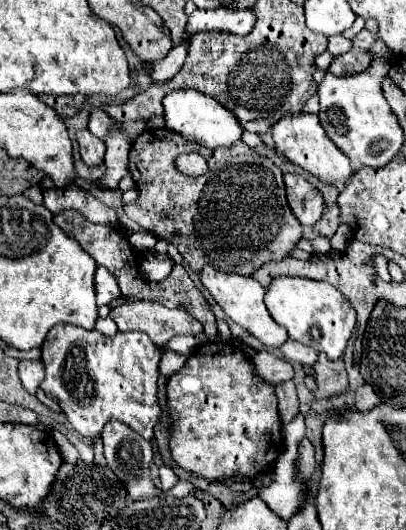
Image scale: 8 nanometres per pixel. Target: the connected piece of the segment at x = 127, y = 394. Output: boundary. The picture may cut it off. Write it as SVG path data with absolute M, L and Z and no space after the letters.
M59 324L49 330L45 344L41 346L41 360L45 364L45 380L41 384L43 392L57 400L61 410L65 412L67 420L75 428L77 434L85 438L101 436L103 426L111 420L119 420L139 432L145 440L155 438L155 426L161 420L163 408L159 406L157 398L157 380L159 380L159 362L161 350L151 342L151 338L143 332L117 332L115 336L103 336L97 330L83 330L79 326Z

